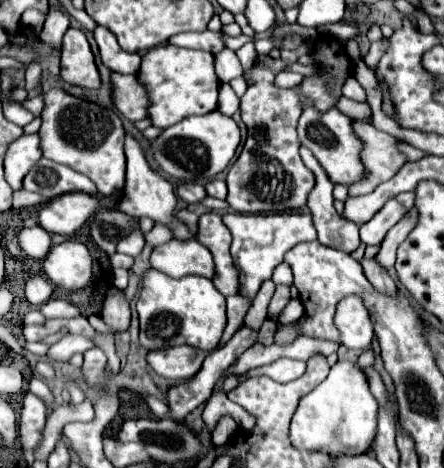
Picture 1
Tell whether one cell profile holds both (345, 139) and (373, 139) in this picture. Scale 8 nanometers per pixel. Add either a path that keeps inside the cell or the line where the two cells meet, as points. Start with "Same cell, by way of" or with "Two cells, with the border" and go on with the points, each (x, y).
Two cells, with the border (349, 187), (362, 183), (366, 179), (365, 164), (362, 162), (361, 157), (364, 143), (358, 138), (353, 120)

